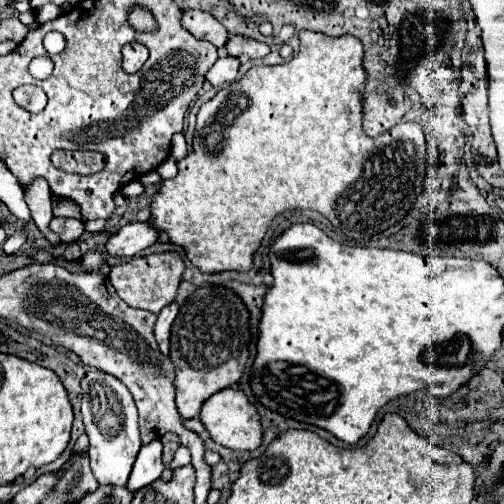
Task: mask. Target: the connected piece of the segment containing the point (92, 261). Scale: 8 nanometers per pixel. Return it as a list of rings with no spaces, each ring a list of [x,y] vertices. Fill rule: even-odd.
[[[89,250],[85,258],[81,258],[81,264],[85,264],[89,270],[97,270],[99,266],[105,266],[105,254]]]

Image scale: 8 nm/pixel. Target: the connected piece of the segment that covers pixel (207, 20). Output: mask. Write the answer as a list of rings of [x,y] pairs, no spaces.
[[[185,10],[181,16],[181,24],[187,32],[197,38],[209,40],[217,48],[223,48],[229,38],[229,32],[209,12],[203,10]]]

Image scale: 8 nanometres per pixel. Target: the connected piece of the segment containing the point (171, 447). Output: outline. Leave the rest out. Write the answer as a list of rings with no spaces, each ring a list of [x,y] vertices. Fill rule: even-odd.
[[[165,434],[165,436],[161,436],[161,442],[163,442],[163,460],[173,460],[173,454],[175,454],[175,450],[181,446],[181,442],[179,442],[179,438],[175,436],[175,434]]]

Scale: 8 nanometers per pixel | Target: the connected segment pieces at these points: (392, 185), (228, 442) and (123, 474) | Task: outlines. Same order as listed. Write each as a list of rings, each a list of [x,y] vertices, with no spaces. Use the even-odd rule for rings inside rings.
[[[303,30],[297,34],[301,40],[301,48],[297,52],[297,56],[293,56],[289,62],[281,64],[281,66],[255,66],[251,68],[241,80],[221,88],[211,100],[207,100],[199,112],[197,112],[197,126],[193,132],[193,152],[191,156],[185,156],[183,160],[177,162],[179,166],[179,174],[171,180],[163,180],[159,192],[153,196],[151,202],[151,224],[159,230],[165,232],[169,242],[175,246],[181,246],[187,254],[187,258],[191,260],[191,264],[195,268],[199,268],[203,274],[215,274],[215,272],[223,272],[223,270],[235,270],[239,272],[249,270],[253,266],[253,252],[259,248],[259,242],[265,234],[265,230],[269,228],[271,220],[285,212],[285,210],[321,210],[323,208],[323,216],[335,226],[335,228],[343,228],[345,226],[345,236],[355,238],[355,240],[365,240],[371,238],[377,232],[387,230],[389,226],[397,224],[413,206],[413,202],[417,200],[417,196],[423,192],[423,180],[427,176],[427,140],[423,134],[421,124],[417,122],[405,122],[405,124],[397,124],[393,126],[389,132],[385,132],[383,136],[375,136],[369,138],[363,132],[361,126],[361,118],[363,118],[363,104],[361,104],[361,90],[365,84],[365,70],[363,70],[363,46],[357,38],[353,36],[341,36],[341,38],[329,38],[311,30]]]
[[[225,388],[217,394],[213,394],[201,408],[199,416],[201,424],[209,432],[209,438],[217,444],[231,448],[231,450],[255,450],[261,446],[261,422],[259,414],[253,404],[249,404],[247,396],[241,390]]]
[[[95,368],[87,370],[81,388],[83,388],[81,414],[83,414],[85,432],[89,436],[89,458],[91,458],[93,476],[97,478],[99,486],[103,484],[125,486],[133,462],[137,458],[137,452],[141,448],[141,436],[137,424],[139,414],[133,404],[133,398],[117,378],[105,372],[97,372]]]

